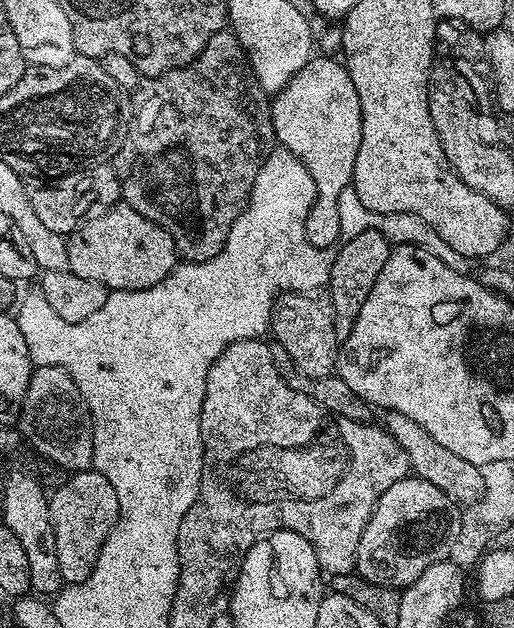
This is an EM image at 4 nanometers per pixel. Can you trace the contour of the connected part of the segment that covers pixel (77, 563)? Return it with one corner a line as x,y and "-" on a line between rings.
87,470
65,477
67,480
49,497
50,517
54,519
56,558
66,584
81,584
92,574
96,558
118,521
118,499
112,482
104,474

